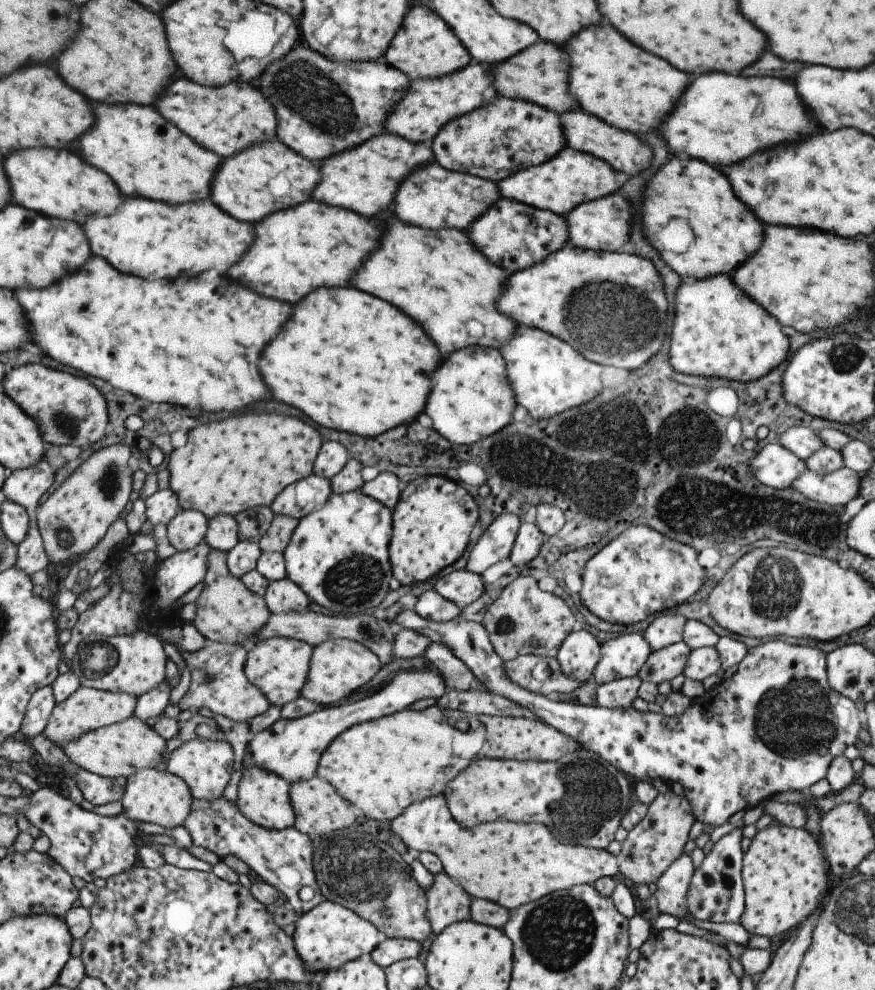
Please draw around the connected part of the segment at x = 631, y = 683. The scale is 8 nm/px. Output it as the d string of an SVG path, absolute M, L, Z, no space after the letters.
M637 675L599 684L595 690L597 706L609 709L630 708L631 702L637 697L639 684L641 681Z

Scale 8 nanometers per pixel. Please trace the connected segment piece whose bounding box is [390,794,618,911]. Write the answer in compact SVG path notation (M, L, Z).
M431 796L411 804L390 822L391 830L399 836L406 849L435 854L444 873L452 882L459 884L470 898L484 899L507 911L542 898L547 894L576 885L592 885L599 878L618 874L615 856L604 849L591 849L580 845L565 845L558 842L543 824L517 824L512 821L489 821L473 828L459 828L446 808L444 797Z

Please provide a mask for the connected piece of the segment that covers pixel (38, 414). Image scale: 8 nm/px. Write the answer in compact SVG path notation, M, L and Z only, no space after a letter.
M27 364L8 370L4 392L39 424L50 446L78 445L86 449L109 434L110 407L106 396L87 376L81 378L71 372L45 368L43 364Z

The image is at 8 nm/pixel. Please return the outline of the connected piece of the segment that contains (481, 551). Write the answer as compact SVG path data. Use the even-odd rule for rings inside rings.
M510 513L497 516L473 546L469 546L464 570L480 576L491 565L507 559L519 528L519 517Z

